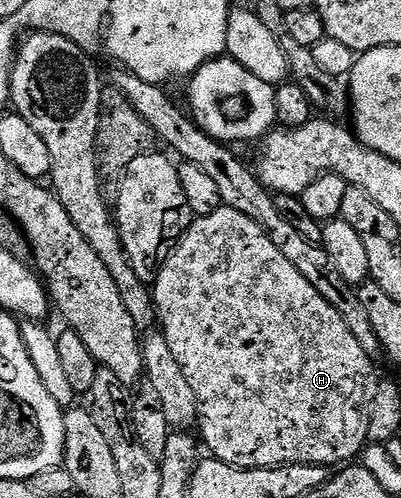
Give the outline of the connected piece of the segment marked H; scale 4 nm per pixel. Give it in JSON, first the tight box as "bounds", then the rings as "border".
{"bounds":[151,206,379,468],"border":[[[224,206],[215,210],[215,214],[196,217],[161,267],[159,278],[151,285],[151,291],[160,325],[165,326],[163,335],[175,353],[179,366],[183,366],[183,374],[187,374],[191,390],[195,390],[196,427],[201,428],[200,439],[206,449],[209,447],[208,455],[212,459],[222,460],[236,468],[282,468],[284,464],[341,466],[356,461],[353,459],[362,455],[363,449],[369,444],[369,411],[379,383],[377,368],[373,365],[374,357],[363,346],[359,346],[359,338],[351,334],[339,310],[327,302],[317,287],[307,282],[307,278],[303,278],[303,274],[299,274],[299,270],[295,270],[295,266],[279,252],[263,226],[246,214]]]}

